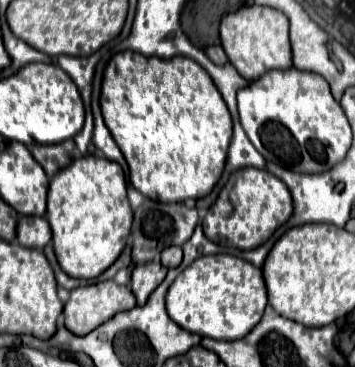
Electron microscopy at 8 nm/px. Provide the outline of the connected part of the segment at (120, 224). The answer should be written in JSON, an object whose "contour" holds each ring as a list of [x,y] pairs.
{"contour":[[[74,158],[48,184],[46,220],[52,228],[52,244],[60,268],[74,278],[100,276],[120,256],[132,226],[122,168],[106,158]]]}

